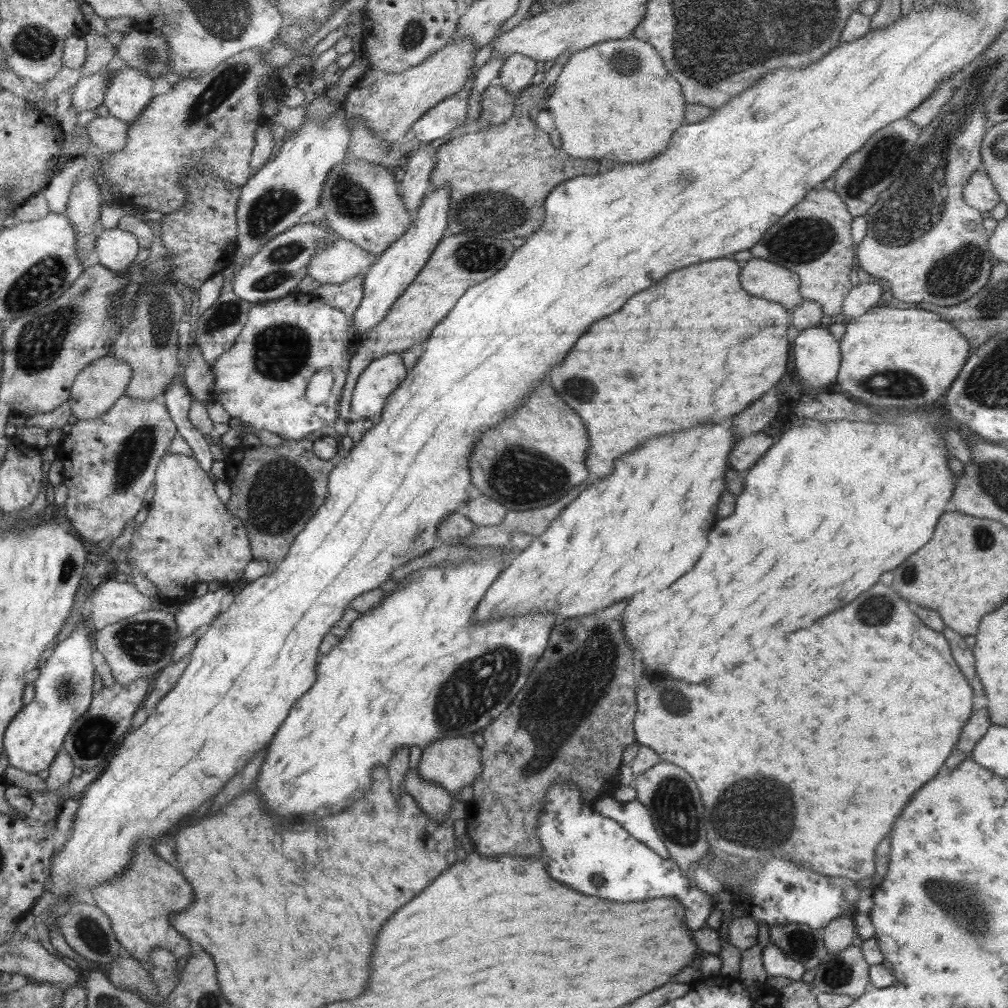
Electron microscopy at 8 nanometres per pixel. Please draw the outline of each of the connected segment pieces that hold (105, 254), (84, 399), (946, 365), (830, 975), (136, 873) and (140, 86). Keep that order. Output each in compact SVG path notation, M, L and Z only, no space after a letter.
M100 228L95 238L95 250L100 265L114 272L127 271L138 254L136 236L120 228Z
M104 356L89 363L80 371L72 383L69 400L73 420L82 421L99 418L115 406L116 401L125 394L131 381L132 369L130 364L112 356Z
M872 307L862 316L846 320L846 332L839 341L841 365L837 374L835 389L850 400L860 401L872 407L879 406L922 406L936 402L947 388L950 388L958 372L966 364L971 346L948 321L928 310L918 308Z
M854 945L848 946L839 953L826 952L814 971L813 985L817 992L843 994L857 998L865 993L864 988L869 982L869 964L864 960L862 949Z
M136 844L132 860L125 871L110 883L91 889L96 906L111 920L111 927L123 950L141 963L147 971L151 969L151 952L161 946L178 959L191 957L190 941L170 924L173 912L184 910L192 902L192 888L186 878L172 868L168 862L154 858L150 846Z
M131 67L114 70L107 82L103 105L110 115L130 124L137 120L156 95L154 84L152 79L138 74Z

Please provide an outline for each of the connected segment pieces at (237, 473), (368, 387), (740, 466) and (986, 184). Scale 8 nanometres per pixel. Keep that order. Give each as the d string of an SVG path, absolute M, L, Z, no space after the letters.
M331 425L309 433L302 440L284 439L275 447L246 443L225 458L226 481L231 488L227 511L243 522L254 559L279 564L291 551L292 541L328 498L330 471L342 462L346 451L339 446L333 459L320 459L312 451L312 444L323 436L332 436L338 442L343 438Z
M398 353L374 359L358 377L351 398L351 412L357 418L378 420L389 396L406 378L407 371Z
M763 431L747 435L735 442L730 450L729 466L738 472L747 472L749 468L774 444L770 434Z
M980 169L973 172L963 186L964 200L981 212L991 211L1001 201L990 177Z

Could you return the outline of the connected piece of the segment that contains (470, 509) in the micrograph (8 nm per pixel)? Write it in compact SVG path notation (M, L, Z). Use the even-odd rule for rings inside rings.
M476 493L466 502L464 514L477 526L496 526L508 511L502 503L482 493Z

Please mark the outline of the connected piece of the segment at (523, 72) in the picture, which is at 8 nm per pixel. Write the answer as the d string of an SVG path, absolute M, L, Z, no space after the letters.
M515 52L504 60L496 83L510 94L517 96L532 84L531 80L538 72L536 63L529 56Z

